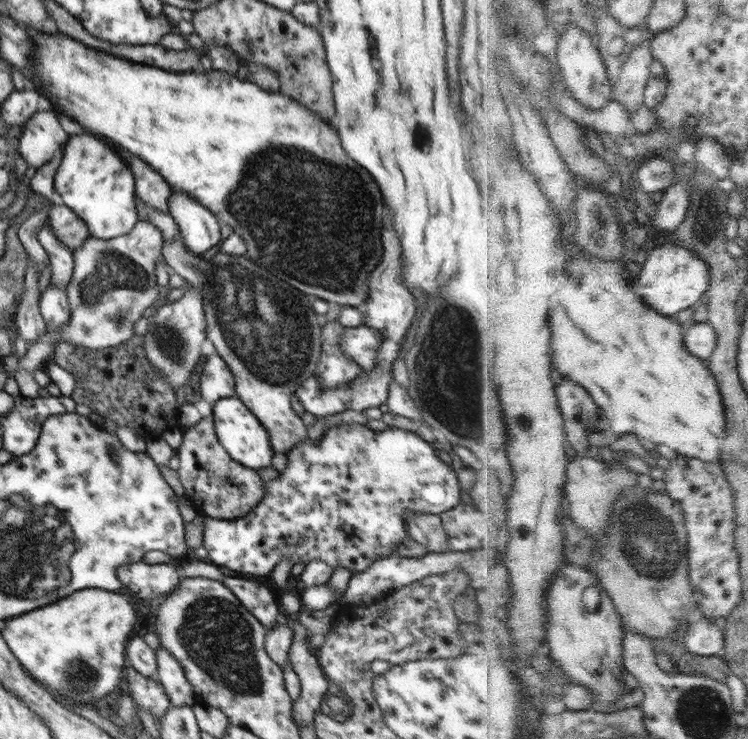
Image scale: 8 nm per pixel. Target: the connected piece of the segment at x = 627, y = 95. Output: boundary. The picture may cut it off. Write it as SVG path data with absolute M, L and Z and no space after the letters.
M652 39L644 41L632 51L621 76L615 82L615 98L626 104L628 111L633 114L647 104L645 94L653 77L654 60L657 59L652 42Z

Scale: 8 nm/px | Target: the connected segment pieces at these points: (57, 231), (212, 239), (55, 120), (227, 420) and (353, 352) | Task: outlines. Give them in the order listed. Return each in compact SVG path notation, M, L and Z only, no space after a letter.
M65 205L50 207L49 226L56 238L72 250L77 250L90 238L86 224Z
M172 190L167 212L179 227L185 246L194 255L202 255L222 242L218 218L186 191Z
M44 107L36 112L36 114L32 114L25 124L21 126L18 150L20 151L20 156L24 158L24 162L28 164L28 167L38 169L54 157L56 150L64 148L64 142L69 137L60 126L59 118L55 112Z
M238 397L221 398L216 401L213 406L213 422L220 444L236 462L254 470L272 466L272 456L275 452L270 444L270 435Z
M362 325L356 328L344 327L342 334L341 348L347 354L346 357L354 359L363 371L371 373L383 340L380 331Z

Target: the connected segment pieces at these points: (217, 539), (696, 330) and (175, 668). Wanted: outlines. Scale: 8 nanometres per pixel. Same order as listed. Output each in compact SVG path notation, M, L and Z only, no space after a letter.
M341 423L339 425L333 425L328 428L320 440L313 442L308 437L306 440L302 440L299 444L296 444L290 452L286 453L287 464L283 473L280 473L278 478L274 481L267 481L267 490L264 494L264 498L253 510L250 510L248 514L235 519L217 519L214 517L208 517L202 514L204 519L202 520L202 528L204 528L203 544L204 548L208 551L208 558L210 558L212 564L218 566L225 566L230 570L236 570L236 572L243 572L246 577L252 578L254 576L268 576L275 568L276 564L282 559L290 559L293 564L298 562L308 563L314 559L320 559L326 561L330 567L346 567L350 570L350 576L374 563L376 559L380 557L387 557L392 555L393 550L398 550L399 546L408 539L408 532L406 531L406 522L404 522L404 515L406 513L432 513L442 515L450 509L453 509L458 503L461 502L462 495L467 489L475 483L476 477L466 469L461 468L454 461L441 452L430 437L420 436L412 430L406 430L404 428L391 428L387 427L383 431L375 431L367 428L364 424L346 424Z
M692 323L685 333L685 340L689 350L695 356L708 362L714 357L718 347L718 331L710 323Z
M162 645L158 647L155 654L158 664L156 679L164 687L172 705L192 707L197 701L197 697L178 659Z

